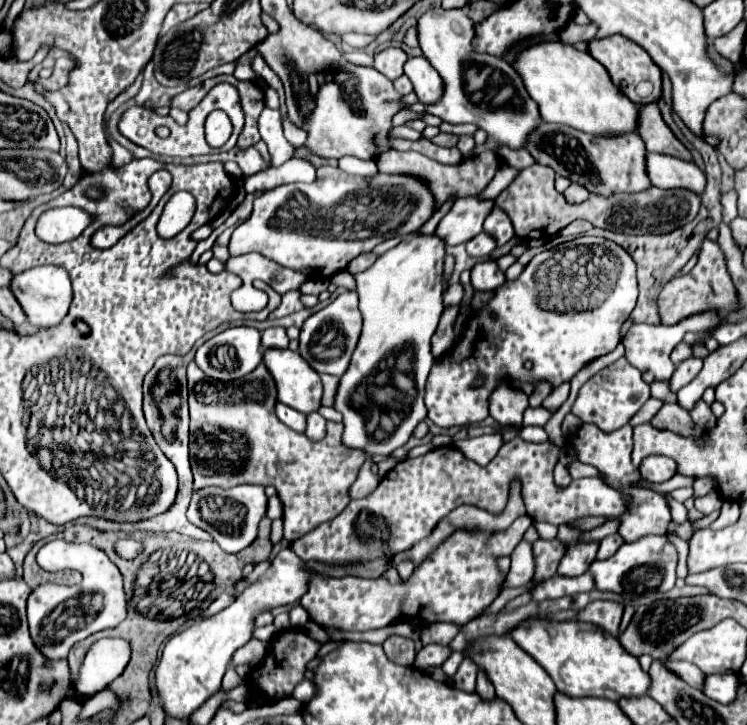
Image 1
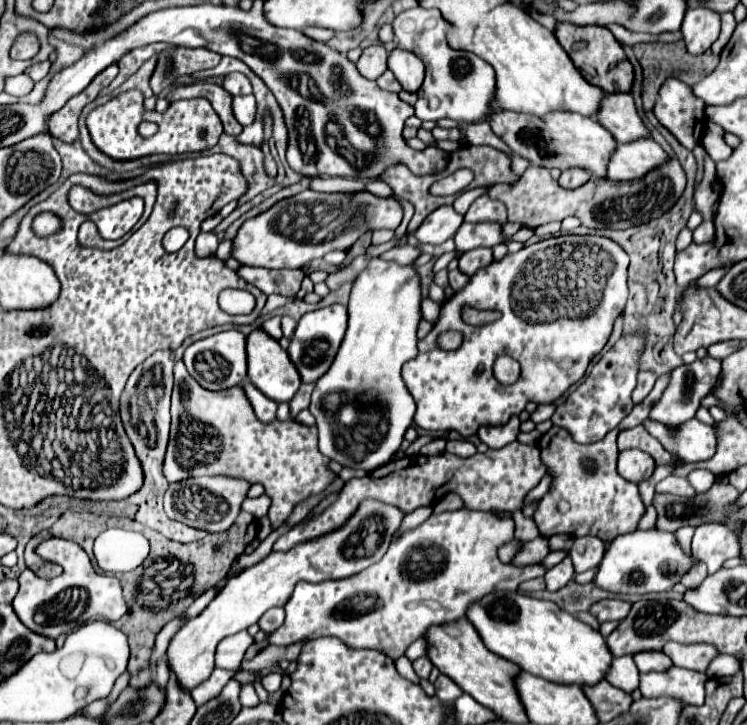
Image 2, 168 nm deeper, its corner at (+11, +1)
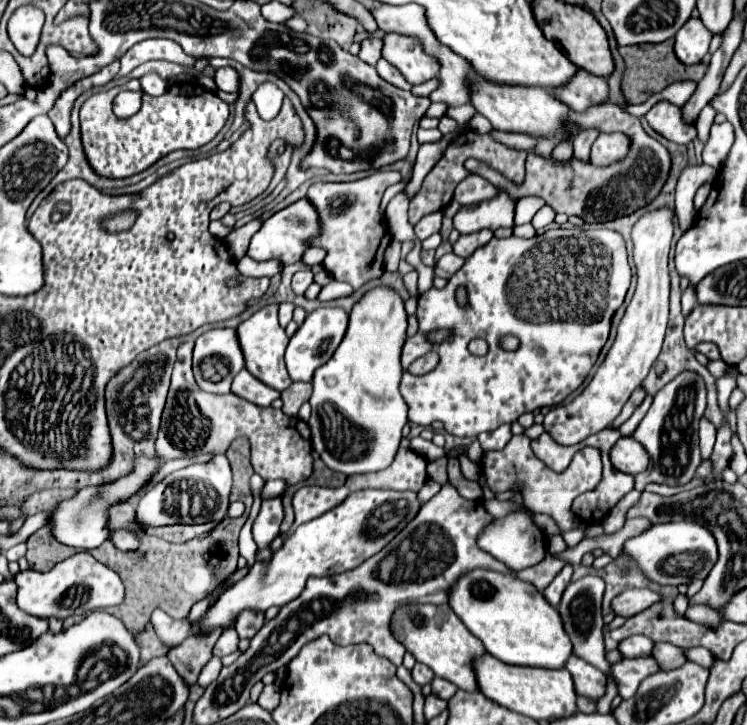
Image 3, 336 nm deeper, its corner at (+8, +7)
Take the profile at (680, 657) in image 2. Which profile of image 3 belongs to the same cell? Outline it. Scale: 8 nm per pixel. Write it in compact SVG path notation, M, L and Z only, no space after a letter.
M654 643L652 657L656 659L660 669L676 669L686 663L686 657L680 647L672 647L670 643Z

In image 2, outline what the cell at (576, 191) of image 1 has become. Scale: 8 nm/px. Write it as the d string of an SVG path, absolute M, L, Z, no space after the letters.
M571 169L571 171L561 173L561 177L559 177L559 185L561 185L563 189L575 189L575 187L585 185L591 177L593 177L593 175L585 173L585 169Z

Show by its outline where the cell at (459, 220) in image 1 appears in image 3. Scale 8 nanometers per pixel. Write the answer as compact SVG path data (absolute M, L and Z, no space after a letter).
M436 211L436 213L432 213L432 215L426 215L426 217L422 217L422 219L418 221L418 225L416 225L416 237L418 237L420 241L428 239L432 233L438 233L438 231L440 231L440 225L442 225L442 213L440 213L440 211Z

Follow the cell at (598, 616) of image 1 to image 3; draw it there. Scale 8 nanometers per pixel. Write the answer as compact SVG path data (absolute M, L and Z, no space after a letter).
M628 589L624 593L620 593L618 597L614 597L612 601L612 609L616 615L622 615L622 617L632 617L648 607L652 607L654 603L662 601L664 597L656 591L650 591L650 589Z

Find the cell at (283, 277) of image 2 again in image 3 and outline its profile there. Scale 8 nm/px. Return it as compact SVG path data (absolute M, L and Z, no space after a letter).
M310 269L308 271L298 271L292 277L292 291L296 295L304 295L304 291L310 287L310 283L312 283L312 271Z

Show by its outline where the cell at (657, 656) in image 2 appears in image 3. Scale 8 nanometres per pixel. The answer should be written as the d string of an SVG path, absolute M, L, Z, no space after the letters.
M632 635L628 639L624 639L624 643L618 645L618 651L622 657L636 657L636 655L648 655L652 651L652 639L644 637L644 635Z

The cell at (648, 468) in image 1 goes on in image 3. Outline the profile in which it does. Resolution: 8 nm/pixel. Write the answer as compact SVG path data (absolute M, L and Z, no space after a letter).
M620 437L610 449L610 461L618 471L636 475L648 467L648 453L632 437Z

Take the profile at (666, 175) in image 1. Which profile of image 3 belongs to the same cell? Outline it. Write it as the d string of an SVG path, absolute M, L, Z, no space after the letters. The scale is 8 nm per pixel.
M600 133L590 149L590 161L596 165L608 165L622 159L628 153L628 137L624 133Z

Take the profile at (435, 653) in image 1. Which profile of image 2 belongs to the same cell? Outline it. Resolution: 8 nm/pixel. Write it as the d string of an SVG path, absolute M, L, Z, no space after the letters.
M419 657L419 659L413 661L413 669L421 679L425 679L425 677L429 677L429 673L433 669L433 663L429 661L429 657Z

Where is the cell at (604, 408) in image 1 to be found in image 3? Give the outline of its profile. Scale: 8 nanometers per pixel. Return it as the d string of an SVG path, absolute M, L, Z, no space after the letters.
M660 207L646 211L632 227L634 243L634 265L638 285L626 313L618 325L616 341L610 347L604 363L600 365L594 379L586 389L568 405L558 405L550 409L544 417L544 431L560 445L576 445L586 437L606 429L622 411L624 403L636 387L642 385L644 377L650 371L650 365L656 361L664 331L668 323L668 295L670 295L670 273L668 273L668 253L670 241L674 235L674 211L670 207Z

